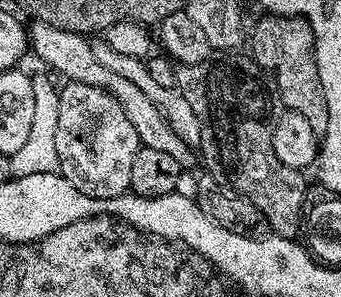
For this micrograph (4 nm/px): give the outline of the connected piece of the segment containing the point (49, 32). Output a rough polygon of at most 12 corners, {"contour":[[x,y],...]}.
{"contour":[[34,23],[29,48],[67,82],[99,85],[142,145],[183,167],[192,149],[129,77],[81,33]]}

